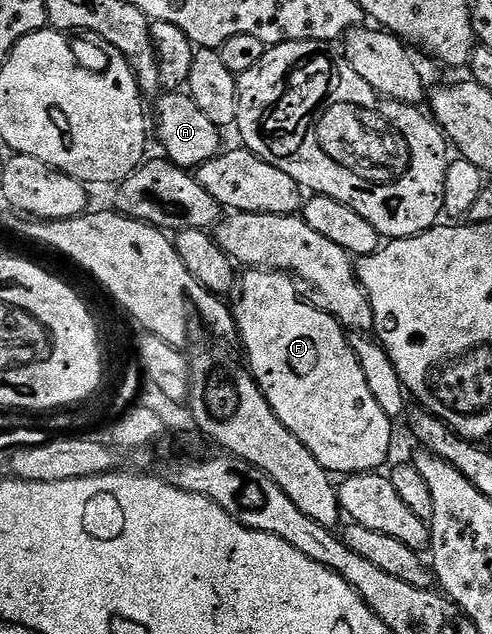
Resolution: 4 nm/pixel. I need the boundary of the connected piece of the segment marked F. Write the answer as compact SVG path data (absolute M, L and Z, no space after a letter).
M249 269L244 273L246 274L245 280L242 283L240 280L239 283L241 296L237 299L237 307L235 303L232 308L233 317L237 321L237 335L239 340L241 339L242 345L245 346L246 356L244 355L244 358L247 360L249 371L253 374L253 379L259 385L259 389L267 397L267 401L273 412L279 417L279 421L283 421L283 425L287 425L287 429L291 429L291 433L295 433L295 437L299 437L299 441L303 441L303 445L307 445L307 449L311 449L315 461L319 461L319 465L323 465L323 469L327 469L334 476L367 475L384 468L381 466L388 461L389 446L393 443L393 435L389 432L391 421L387 417L387 413L383 413L383 409L379 409L379 401L375 401L375 397L367 385L367 377L363 377L363 369L351 349L346 328L342 327L332 315L321 310L310 300L309 304L307 300L300 299L297 296L298 284L295 282L294 276L283 271L267 271L264 269Z

